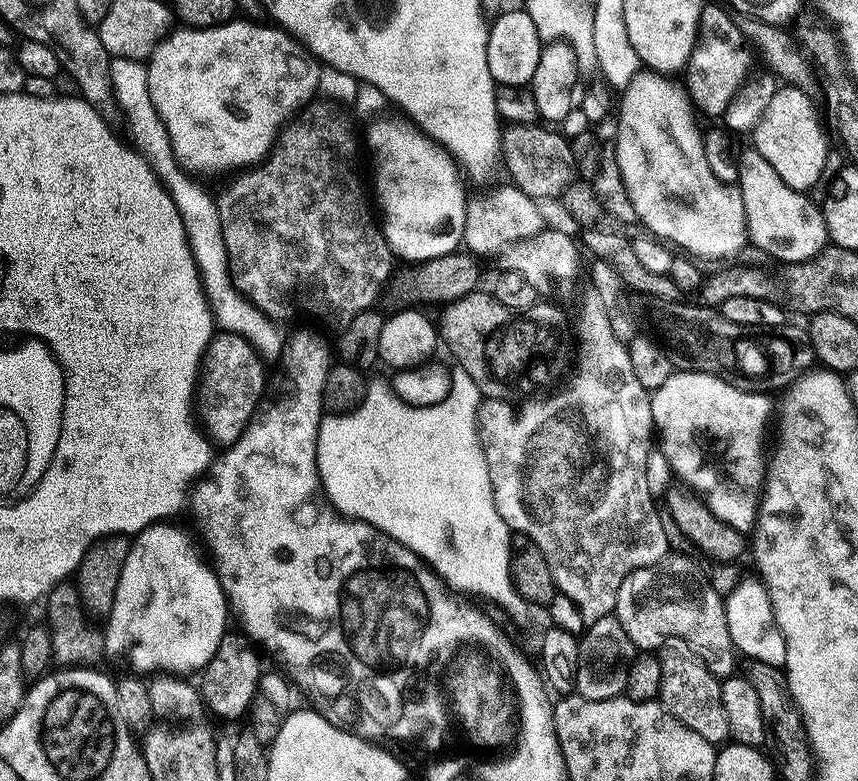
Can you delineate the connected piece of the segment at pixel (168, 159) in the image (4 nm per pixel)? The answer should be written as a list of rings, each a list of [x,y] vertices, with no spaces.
[[[171,154],[149,155],[147,157],[152,172],[160,179],[160,185],[170,194],[178,214],[182,218],[184,234],[188,239],[188,248],[200,274],[200,282],[204,294],[208,298],[208,306],[212,311],[213,321],[223,331],[233,332],[249,341],[253,348],[265,361],[275,361],[286,347],[286,336],[275,323],[273,317],[267,316],[261,308],[248,300],[243,291],[235,287],[230,280],[226,268],[226,250],[222,242],[222,226],[218,222],[218,210],[213,193],[206,192],[184,167]]]

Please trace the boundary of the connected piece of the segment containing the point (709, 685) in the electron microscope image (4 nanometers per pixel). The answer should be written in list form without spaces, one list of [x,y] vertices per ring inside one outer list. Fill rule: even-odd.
[[[664,650],[659,653],[662,666],[662,682],[658,697],[664,709],[678,722],[690,726],[694,734],[702,734],[706,742],[720,746],[729,739],[726,709],[722,706],[721,677],[715,676],[705,664],[700,663],[695,656],[688,655],[684,650]]]

